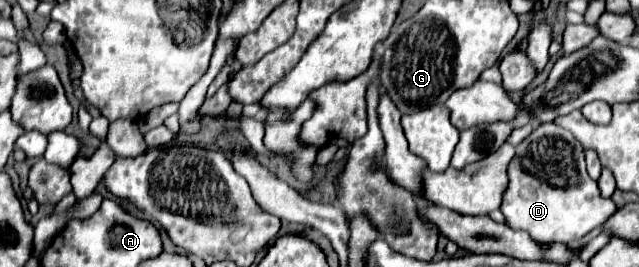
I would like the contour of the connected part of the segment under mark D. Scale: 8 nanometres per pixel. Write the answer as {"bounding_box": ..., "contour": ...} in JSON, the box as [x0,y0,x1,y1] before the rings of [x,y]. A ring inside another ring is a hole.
{"bounding_box":[501,123,617,245],"contour":[[[541,123],[533,129],[533,133],[517,145],[517,153],[513,161],[509,163],[509,187],[503,195],[501,211],[507,219],[507,225],[511,229],[523,229],[535,239],[537,243],[551,245],[551,243],[565,243],[569,245],[575,239],[581,239],[585,233],[593,231],[595,227],[601,227],[615,211],[617,205],[613,199],[601,197],[599,185],[589,179],[585,171],[585,151],[581,143],[561,127],[553,123]]]}

